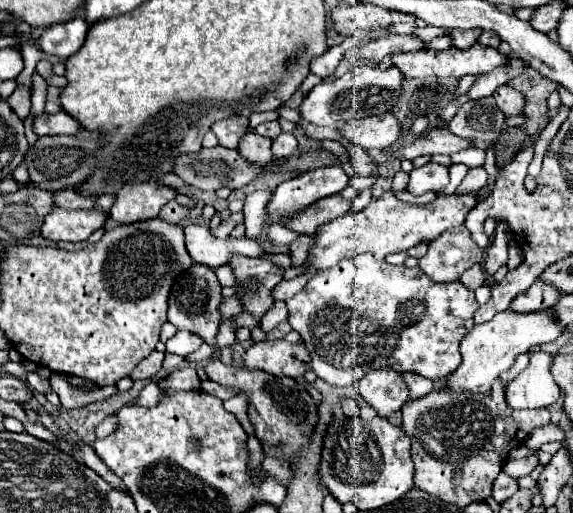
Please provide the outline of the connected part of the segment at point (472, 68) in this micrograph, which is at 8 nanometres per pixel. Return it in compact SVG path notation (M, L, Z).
M478 42L468 48L468 50L458 50L458 48L448 48L448 50L416 50L416 52L406 52L406 54L400 54L400 56L392 56L392 62L394 66L406 76L406 78L428 78L428 76L436 76L436 78L442 78L442 76L454 76L454 78L462 78L466 74L472 74L472 76L480 76L480 74L486 74L494 68L506 68L508 62L510 62L510 56L504 56L500 54L496 48L486 48L486 46L480 46Z

